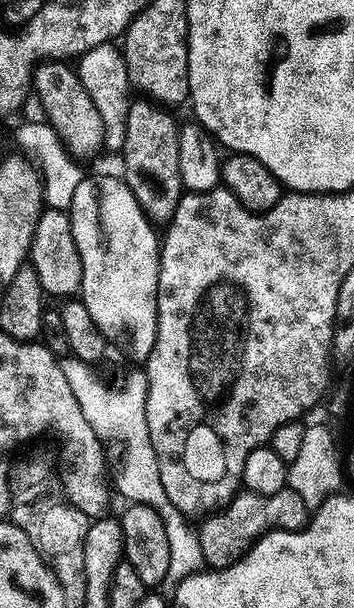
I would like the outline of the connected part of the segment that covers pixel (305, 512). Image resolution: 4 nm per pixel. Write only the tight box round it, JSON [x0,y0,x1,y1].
[196,490,310,568]

